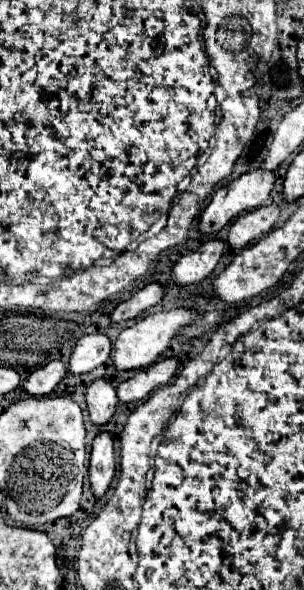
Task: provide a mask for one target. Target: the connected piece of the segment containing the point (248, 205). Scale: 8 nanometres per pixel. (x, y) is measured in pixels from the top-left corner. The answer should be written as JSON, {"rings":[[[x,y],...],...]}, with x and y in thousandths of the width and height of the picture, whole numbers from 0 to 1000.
{"rings":[[[849,285],[796,295],[783,305],[711,322],[691,346],[658,366],[651,380],[658,393],[664,397],[724,393],[783,363],[862,349],[888,336],[901,305],[908,305],[901,292],[868,292]]]}

